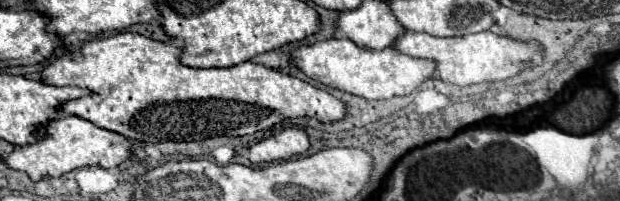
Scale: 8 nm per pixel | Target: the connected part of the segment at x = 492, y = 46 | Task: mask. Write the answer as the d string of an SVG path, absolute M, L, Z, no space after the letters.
M404 32L394 40L394 50L402 54L410 54L412 58L430 58L438 70L436 78L458 84L458 86L470 86L478 82L496 82L506 80L514 76L524 62L538 64L542 58L540 46L536 42L516 42L504 36L498 36L494 32L478 32L478 34L466 34L458 38L436 38L430 34L418 34L418 32Z

